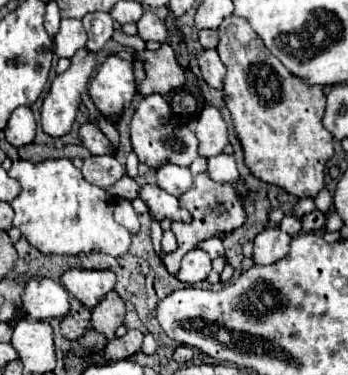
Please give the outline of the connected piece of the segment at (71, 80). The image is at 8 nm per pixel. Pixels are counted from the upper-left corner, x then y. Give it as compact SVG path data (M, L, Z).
M81 48L71 58L69 70L55 76L41 108L41 124L49 136L63 136L71 130L81 106L81 92L87 90L93 72L95 54Z

